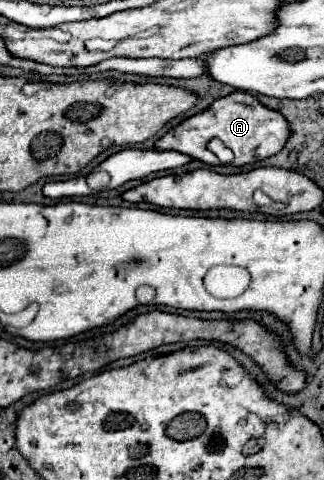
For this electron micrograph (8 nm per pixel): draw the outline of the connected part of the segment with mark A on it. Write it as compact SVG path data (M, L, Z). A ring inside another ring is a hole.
M235 91L227 97L213 101L213 105L207 111L185 119L181 125L177 125L169 133L165 133L155 143L155 147L163 149L163 151L171 149L171 151L185 153L185 155L191 155L193 159L199 159L209 165L219 165L217 155L207 149L209 141L217 137L235 153L233 165L247 165L247 163L255 163L255 161L261 161L261 159L267 159L267 157L279 153L283 149L283 143L287 143L289 133L291 131L283 119L283 115L279 115L279 111L271 111L269 107L263 107L257 101L257 97L253 97L245 91Z

